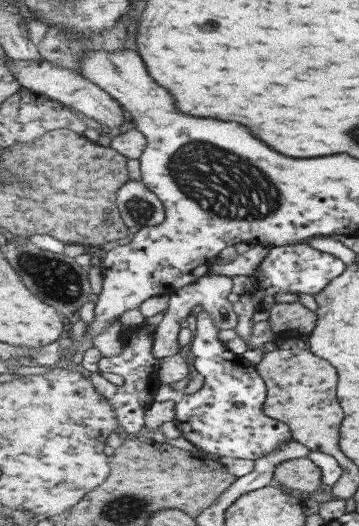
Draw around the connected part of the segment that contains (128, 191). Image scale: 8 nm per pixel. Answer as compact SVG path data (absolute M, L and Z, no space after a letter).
M142 178L127 181L118 192L118 205L128 228L156 227L165 223L163 201Z

